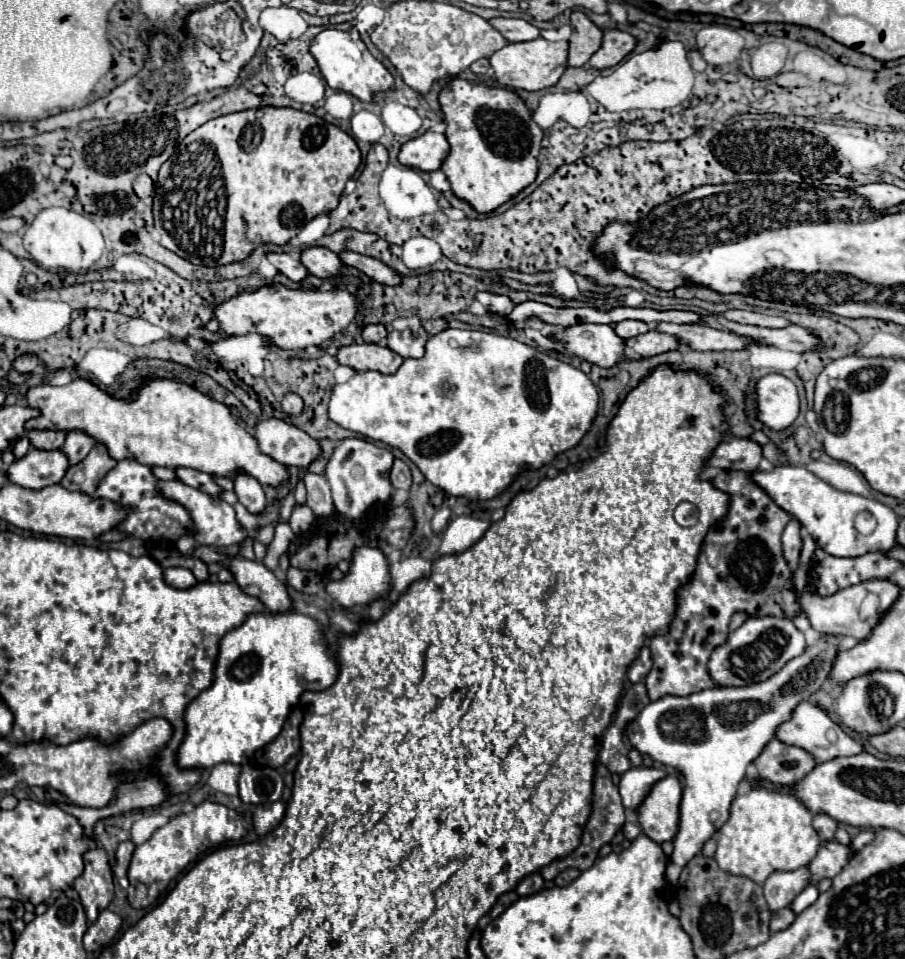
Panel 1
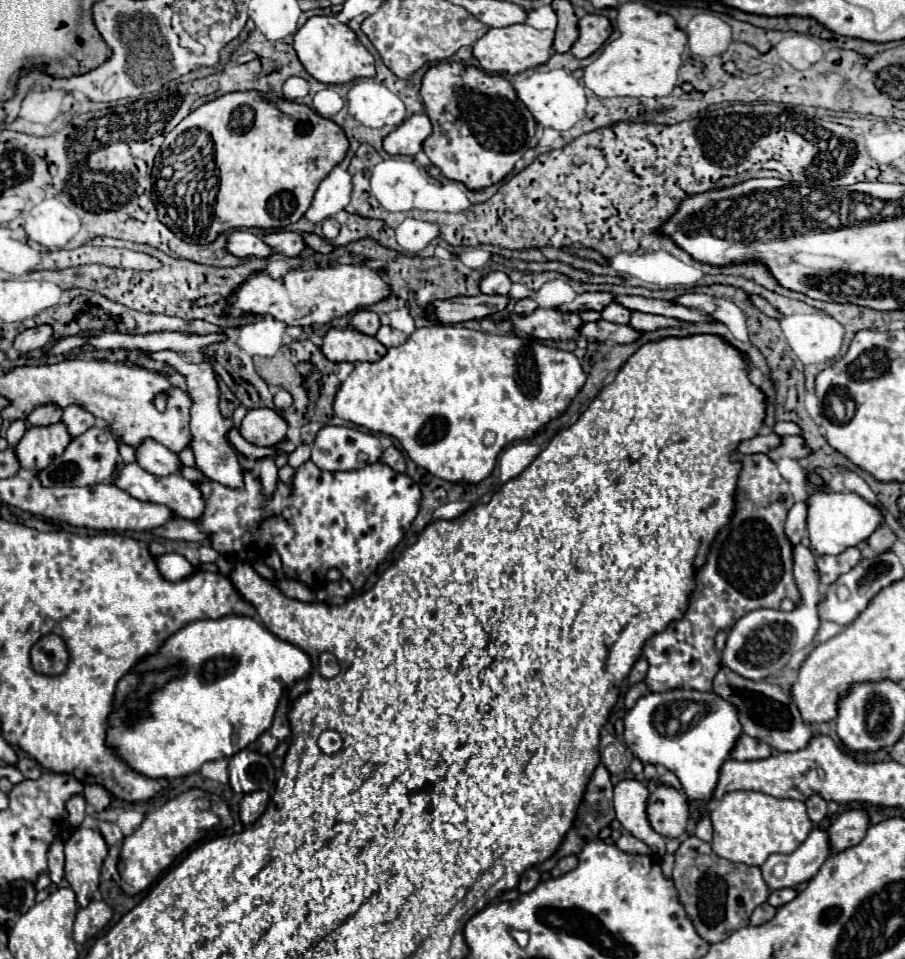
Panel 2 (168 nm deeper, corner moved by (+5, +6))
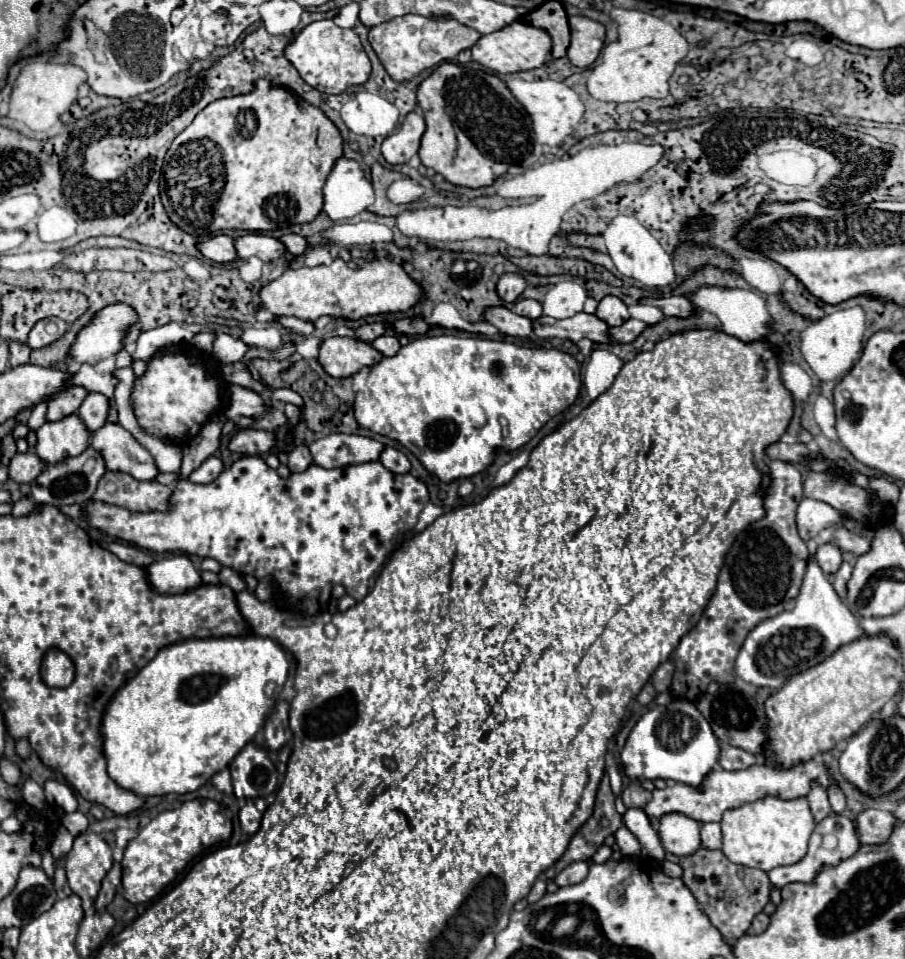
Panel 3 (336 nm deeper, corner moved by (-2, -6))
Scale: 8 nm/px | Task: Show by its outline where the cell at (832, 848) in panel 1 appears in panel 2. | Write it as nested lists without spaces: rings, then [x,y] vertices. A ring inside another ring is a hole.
[[[845,811],[833,821],[833,825],[827,831],[831,853],[835,855],[837,851],[845,851],[845,847],[855,847],[857,843],[861,843],[867,829],[869,817],[863,811]]]

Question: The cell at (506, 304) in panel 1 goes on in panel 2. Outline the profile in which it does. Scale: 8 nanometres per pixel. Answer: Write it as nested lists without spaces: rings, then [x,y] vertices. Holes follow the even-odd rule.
[[[497,271],[497,273],[489,273],[487,277],[483,277],[479,289],[485,295],[507,295],[511,289],[511,281],[505,273]]]

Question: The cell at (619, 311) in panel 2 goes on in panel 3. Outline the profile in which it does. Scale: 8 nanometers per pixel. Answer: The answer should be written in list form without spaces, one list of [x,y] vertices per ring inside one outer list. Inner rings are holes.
[[[612,295],[604,297],[604,299],[598,303],[596,317],[602,319],[602,321],[604,321],[606,325],[610,325],[610,327],[620,325],[620,323],[624,323],[626,319],[630,319],[624,301],[618,299],[618,297],[612,297]]]

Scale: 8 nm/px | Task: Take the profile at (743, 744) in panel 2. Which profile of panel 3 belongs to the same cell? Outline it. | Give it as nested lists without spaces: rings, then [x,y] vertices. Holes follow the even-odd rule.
[[[728,743],[720,745],[720,759],[718,765],[726,771],[738,771],[738,769],[748,769],[756,763],[756,757],[744,749],[732,747]]]

